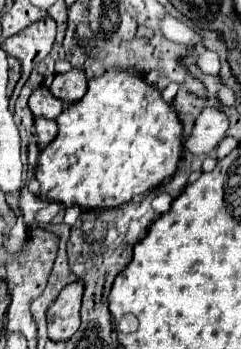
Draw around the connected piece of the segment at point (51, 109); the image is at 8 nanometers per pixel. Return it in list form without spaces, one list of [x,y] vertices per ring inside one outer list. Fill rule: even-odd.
[[[44,85],[34,89],[34,93],[30,95],[28,105],[30,105],[30,111],[34,113],[34,117],[44,117],[44,119],[56,119],[64,109],[62,99],[54,97],[50,93],[50,89],[44,87]]]

